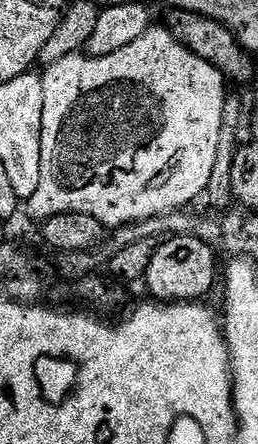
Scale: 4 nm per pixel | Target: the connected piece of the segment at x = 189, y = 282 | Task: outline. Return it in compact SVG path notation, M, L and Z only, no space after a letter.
M168 236L162 243L156 244L153 263L145 278L145 286L159 303L199 303L203 296L215 285L215 276L220 276L221 261L215 258L216 246L200 237Z

